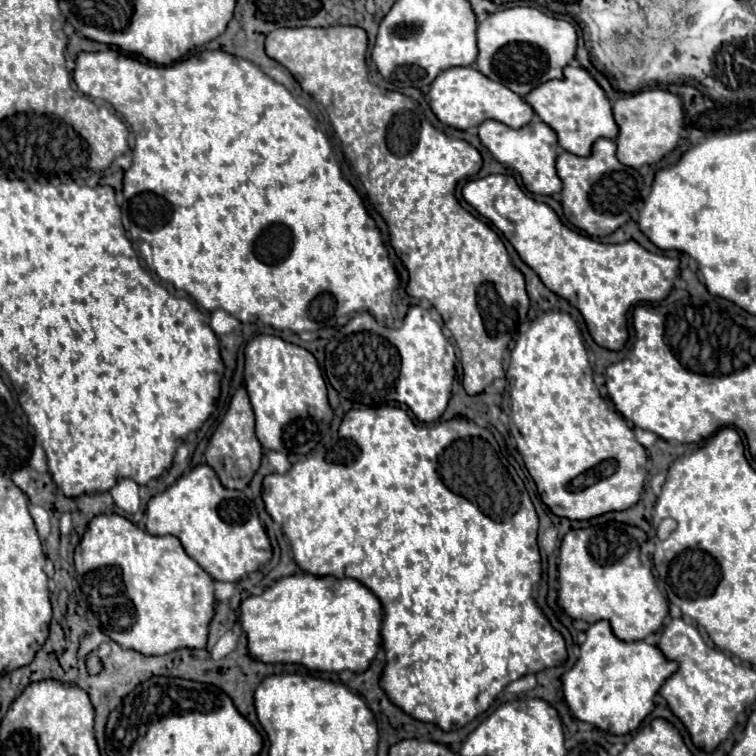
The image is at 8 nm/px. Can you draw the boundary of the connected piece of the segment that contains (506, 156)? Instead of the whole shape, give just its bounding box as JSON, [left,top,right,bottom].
[478,117,562,195]

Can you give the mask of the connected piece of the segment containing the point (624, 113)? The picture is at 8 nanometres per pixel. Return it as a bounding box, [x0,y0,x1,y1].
[614,89,684,167]

